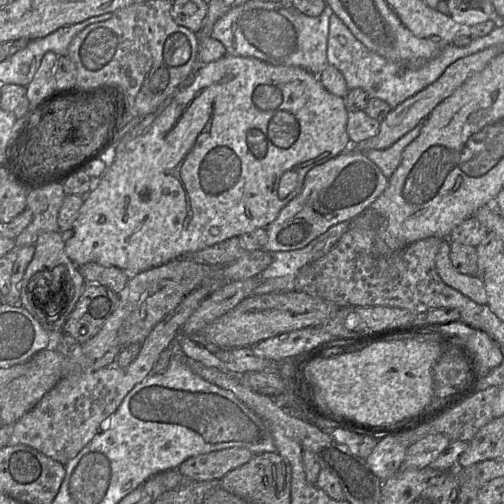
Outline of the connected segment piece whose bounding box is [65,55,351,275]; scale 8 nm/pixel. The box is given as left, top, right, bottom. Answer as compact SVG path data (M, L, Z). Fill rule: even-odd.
M224 55L214 62L199 65L192 74L192 79L177 90L172 101L161 111L151 127L131 141L124 151L115 157L109 157L109 167L84 197L79 216L73 223L73 234L65 242L67 256L77 266L94 262L102 266L115 266L134 275L257 228L266 228L276 219L280 210L301 192L305 176L311 168L350 148L348 112L344 97L330 93L316 74L300 67L272 65L257 58L232 55Z

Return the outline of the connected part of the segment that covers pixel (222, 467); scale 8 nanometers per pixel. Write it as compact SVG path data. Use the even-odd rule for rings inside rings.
M225 448L190 457L177 469L187 480L220 480L230 470L245 464L253 456L246 448Z

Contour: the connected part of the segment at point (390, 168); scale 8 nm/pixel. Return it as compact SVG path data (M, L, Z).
M422 122L402 136L392 146L382 150L368 150L362 152L389 178L401 162L401 157L406 146L411 143L420 133Z

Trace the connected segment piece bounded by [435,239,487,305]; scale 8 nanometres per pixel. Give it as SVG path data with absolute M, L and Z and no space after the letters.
M444 239L435 257L437 274L442 281L480 305L487 305L487 295L482 279L456 271L449 259L450 242Z

